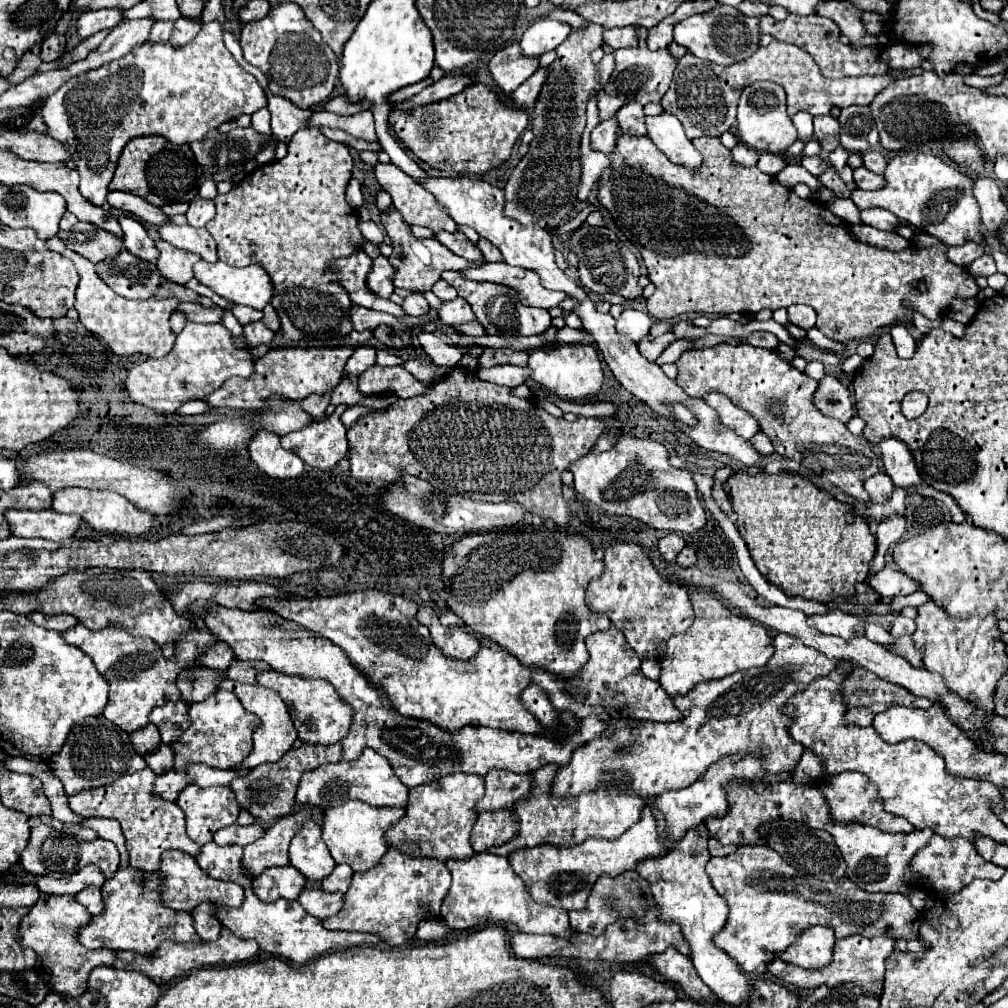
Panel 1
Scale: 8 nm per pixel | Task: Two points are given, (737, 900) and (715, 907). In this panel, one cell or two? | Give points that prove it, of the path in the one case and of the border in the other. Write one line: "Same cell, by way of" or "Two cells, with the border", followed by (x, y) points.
Two cells, with the border (711, 857), (710, 861), (706, 864), (705, 871), (708, 873), (712, 886), (728, 903), (729, 908), (726, 926), (715, 937), (714, 944), (733, 959)

